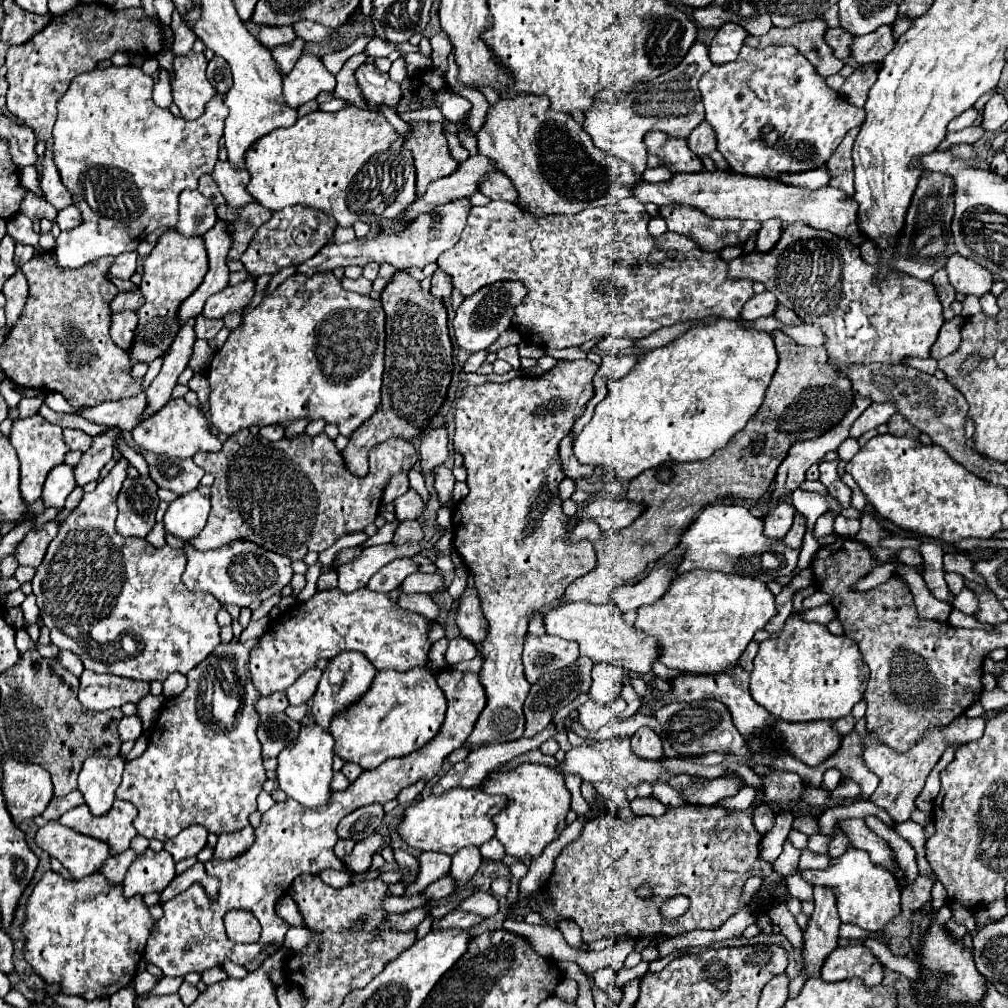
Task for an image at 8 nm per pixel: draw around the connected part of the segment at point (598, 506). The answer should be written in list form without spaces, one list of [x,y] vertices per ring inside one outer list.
[[[602,498],[590,502],[580,514],[580,520],[592,520],[606,532],[606,530],[620,530],[630,526],[640,516],[640,512],[642,506],[630,500]]]

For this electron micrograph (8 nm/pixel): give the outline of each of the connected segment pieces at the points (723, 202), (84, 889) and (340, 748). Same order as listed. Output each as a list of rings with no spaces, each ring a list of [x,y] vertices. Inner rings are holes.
[[[694,172],[694,174],[674,174],[672,180],[666,182],[638,182],[632,190],[634,198],[640,202],[654,202],[658,206],[668,206],[668,204],[684,204],[698,208],[710,218],[740,218],[740,220],[770,220],[770,218],[780,218],[784,224],[794,224],[802,222],[818,230],[828,230],[840,238],[846,238],[854,246],[858,246],[864,236],[858,230],[856,224],[856,210],[858,204],[852,198],[846,198],[846,194],[838,188],[824,186],[822,190],[806,190],[798,186],[790,186],[780,180],[770,180],[770,178],[754,178],[754,176],[744,176],[738,172]]]
[[[48,870],[36,884],[26,904],[26,920],[22,934],[26,940],[26,962],[46,982],[60,982],[64,994],[74,994],[84,1000],[110,996],[128,986],[136,974],[136,966],[144,954],[146,940],[154,926],[154,918],[144,904],[144,898],[124,898],[122,884],[112,884],[104,874],[90,874],[82,880],[66,880],[62,874]]]
[[[414,668],[408,672],[384,670],[378,672],[370,692],[352,706],[338,714],[330,724],[330,734],[336,740],[334,754],[344,762],[356,762],[364,770],[378,768],[390,758],[402,758],[414,750],[420,750],[438,734],[446,714],[446,696],[436,682],[436,676],[426,668]]]

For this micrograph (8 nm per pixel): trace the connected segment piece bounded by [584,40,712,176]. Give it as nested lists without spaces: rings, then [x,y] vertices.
[[[696,40],[696,44],[690,48],[690,54],[686,54],[686,58],[682,58],[682,62],[674,70],[658,76],[656,80],[640,82],[624,100],[608,102],[610,92],[600,92],[594,100],[594,106],[586,112],[584,130],[592,136],[594,146],[632,164],[634,172],[642,176],[642,172],[646,170],[644,136],[648,132],[664,132],[676,138],[688,138],[690,132],[704,120],[704,104],[700,98],[698,80],[710,68],[712,62],[708,48],[704,46],[704,42]]]

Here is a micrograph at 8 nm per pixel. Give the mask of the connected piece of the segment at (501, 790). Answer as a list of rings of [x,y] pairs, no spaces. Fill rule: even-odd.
[[[522,764],[510,772],[494,774],[494,778],[490,778],[490,782],[484,780],[480,788],[488,794],[504,794],[510,798],[510,804],[494,816],[496,838],[510,856],[534,860],[566,828],[566,814],[572,796],[564,784],[564,776],[548,766]]]

